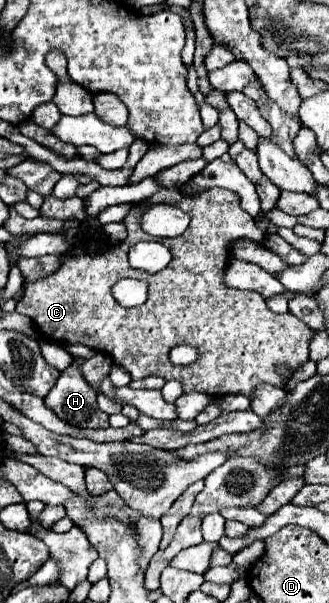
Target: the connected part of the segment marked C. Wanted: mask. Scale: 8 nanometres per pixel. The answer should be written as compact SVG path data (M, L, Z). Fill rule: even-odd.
M221 187L193 197L183 195L181 189L159 189L151 197L151 203L179 205L191 217L183 235L160 239L173 256L163 271L139 271L127 261L129 247L139 241L156 240L143 233L139 225L141 211L133 209L123 221L129 231L125 241L119 245L91 241L81 257L65 257L59 271L25 285L25 297L17 303L17 313L31 317L43 339L83 343L95 351L103 351L127 369L133 379L159 375L165 381L179 381L185 393L199 391L209 397L227 393L251 397L253 389L261 383L285 387L285 379L277 375L275 367L287 365L293 373L297 365L305 363L313 331L291 313L279 315L267 309L259 293L227 289L223 285L231 243L239 237L261 243L265 237L255 219L241 209L239 195ZM123 277L149 283L149 299L143 305L125 309L113 299L111 287ZM177 345L195 347L199 353L195 363L175 367L169 361L169 351Z

